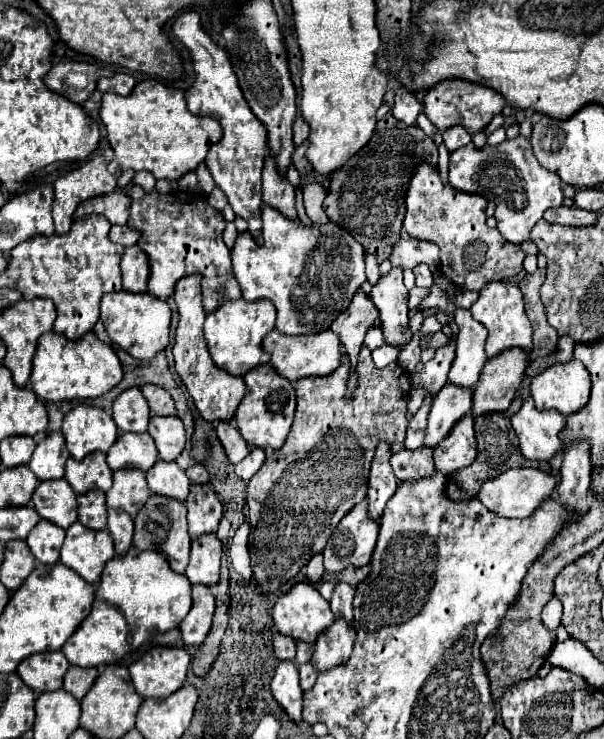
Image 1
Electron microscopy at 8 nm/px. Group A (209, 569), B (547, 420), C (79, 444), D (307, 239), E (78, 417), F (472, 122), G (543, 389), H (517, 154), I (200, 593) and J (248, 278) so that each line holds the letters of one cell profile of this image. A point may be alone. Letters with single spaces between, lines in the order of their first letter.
A
B
C E
D J
F
G
H
I

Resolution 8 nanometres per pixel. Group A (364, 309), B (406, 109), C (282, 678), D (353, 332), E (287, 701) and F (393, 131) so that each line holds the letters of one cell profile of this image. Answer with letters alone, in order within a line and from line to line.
A D
B
C E
F

